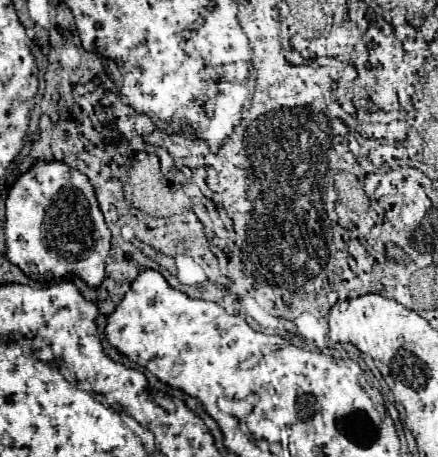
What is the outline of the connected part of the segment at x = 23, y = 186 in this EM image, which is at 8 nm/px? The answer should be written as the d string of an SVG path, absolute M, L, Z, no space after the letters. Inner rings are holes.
M60 160L34 162L30 170L16 178L6 202L8 222L4 230L6 258L10 262L34 280L46 274L54 278L76 274L88 286L100 286L104 280L104 262L110 252L110 230L86 174Z

